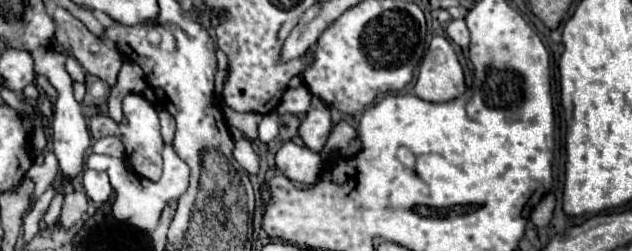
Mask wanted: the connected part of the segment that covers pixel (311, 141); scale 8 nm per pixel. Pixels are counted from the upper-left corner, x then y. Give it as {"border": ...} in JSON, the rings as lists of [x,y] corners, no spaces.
{"border":[[[312,95],[312,107],[306,113],[306,119],[298,127],[300,139],[304,141],[304,145],[308,149],[312,149],[314,153],[320,153],[322,151],[322,141],[328,139],[330,131],[332,131],[330,109],[326,107],[326,103],[322,103],[322,99]]]}

